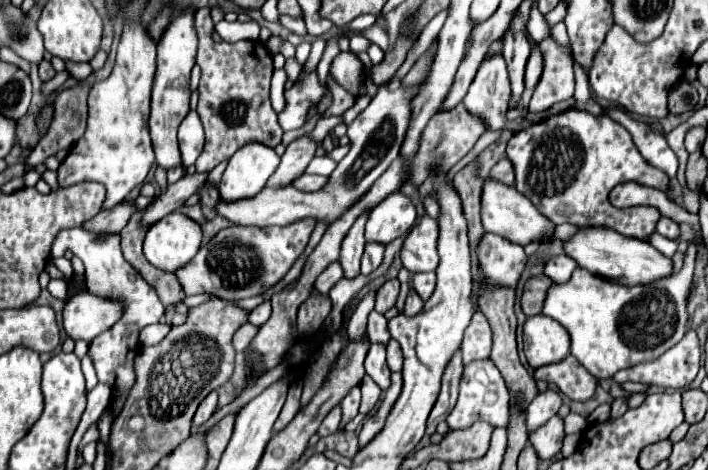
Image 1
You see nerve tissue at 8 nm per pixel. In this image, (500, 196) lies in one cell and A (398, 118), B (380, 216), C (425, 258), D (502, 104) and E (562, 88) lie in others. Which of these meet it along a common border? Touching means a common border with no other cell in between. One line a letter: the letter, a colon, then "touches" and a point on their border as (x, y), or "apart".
A: apart
B: apart
C: apart
D: apart
E: apart

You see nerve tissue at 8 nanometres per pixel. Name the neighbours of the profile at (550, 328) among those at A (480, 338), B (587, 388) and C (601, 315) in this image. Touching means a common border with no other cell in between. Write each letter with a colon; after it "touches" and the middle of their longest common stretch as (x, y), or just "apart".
A: apart
B: touches (552, 362)
C: touches (561, 326)

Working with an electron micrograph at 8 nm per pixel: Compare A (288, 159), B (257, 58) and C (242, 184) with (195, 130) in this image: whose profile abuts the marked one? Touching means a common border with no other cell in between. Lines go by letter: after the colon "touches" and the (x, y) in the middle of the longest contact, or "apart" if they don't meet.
A: apart
B: touches (204, 135)
C: apart

